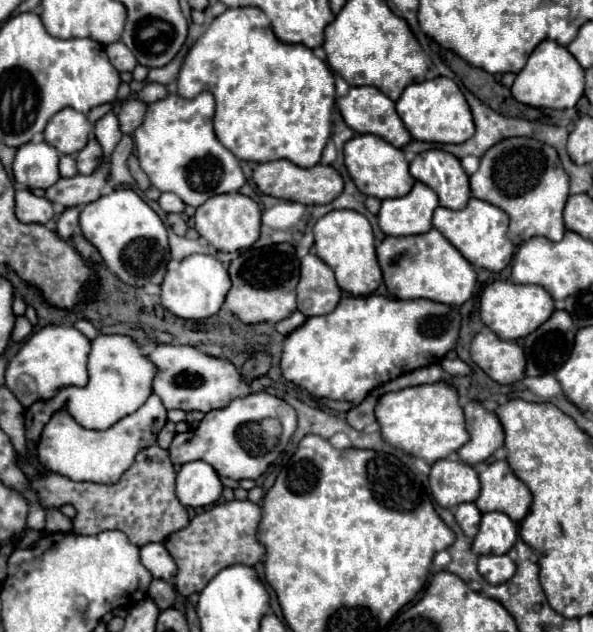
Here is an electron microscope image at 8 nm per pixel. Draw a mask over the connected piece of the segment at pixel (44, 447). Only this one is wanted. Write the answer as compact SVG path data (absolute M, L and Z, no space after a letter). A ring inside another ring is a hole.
M151 394L137 412L121 418L103 432L87 430L79 426L69 414L57 412L41 432L41 438L37 442L37 458L47 470L63 474L75 482L111 484L117 482L119 476L133 464L139 450L155 444L157 434L165 426L165 422L167 410L155 394Z

